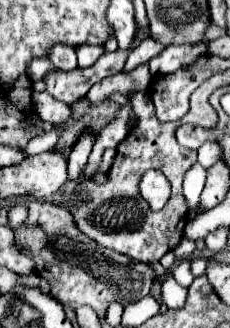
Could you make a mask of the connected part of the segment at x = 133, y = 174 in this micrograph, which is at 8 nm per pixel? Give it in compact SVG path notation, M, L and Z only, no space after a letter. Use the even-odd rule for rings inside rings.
M137 92L131 98L131 108L137 114L137 124L119 144L117 156L109 170L109 180L105 184L93 184L93 180L83 182L83 186L91 190L91 206L83 210L83 206L73 204L71 214L75 218L75 224L101 246L137 258L139 262L145 262L149 266L157 266L159 258L171 252L183 238L183 228L187 224L187 204L181 192L181 184L185 172L195 164L197 156L177 144L175 130L179 122L157 120L155 108L151 106L151 98L147 98L147 92ZM161 130L165 132L165 138L169 136L167 132L171 132L171 144L169 140L165 142L165 138L161 138ZM149 168L159 168L163 174L167 174L171 182L171 198L159 212L153 212L149 204L139 196L139 180Z

